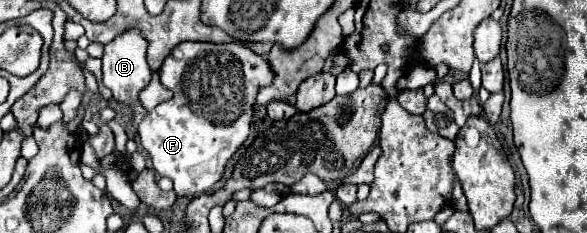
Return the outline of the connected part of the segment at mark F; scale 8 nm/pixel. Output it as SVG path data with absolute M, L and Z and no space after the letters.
M185 41L179 43L165 57L159 69L159 79L161 85L173 93L173 97L147 111L147 117L137 127L141 145L151 155L153 169L173 181L173 189L177 195L203 195L221 179L225 163L247 139L251 129L255 95L259 87L273 81L273 73L267 61L247 47Z

